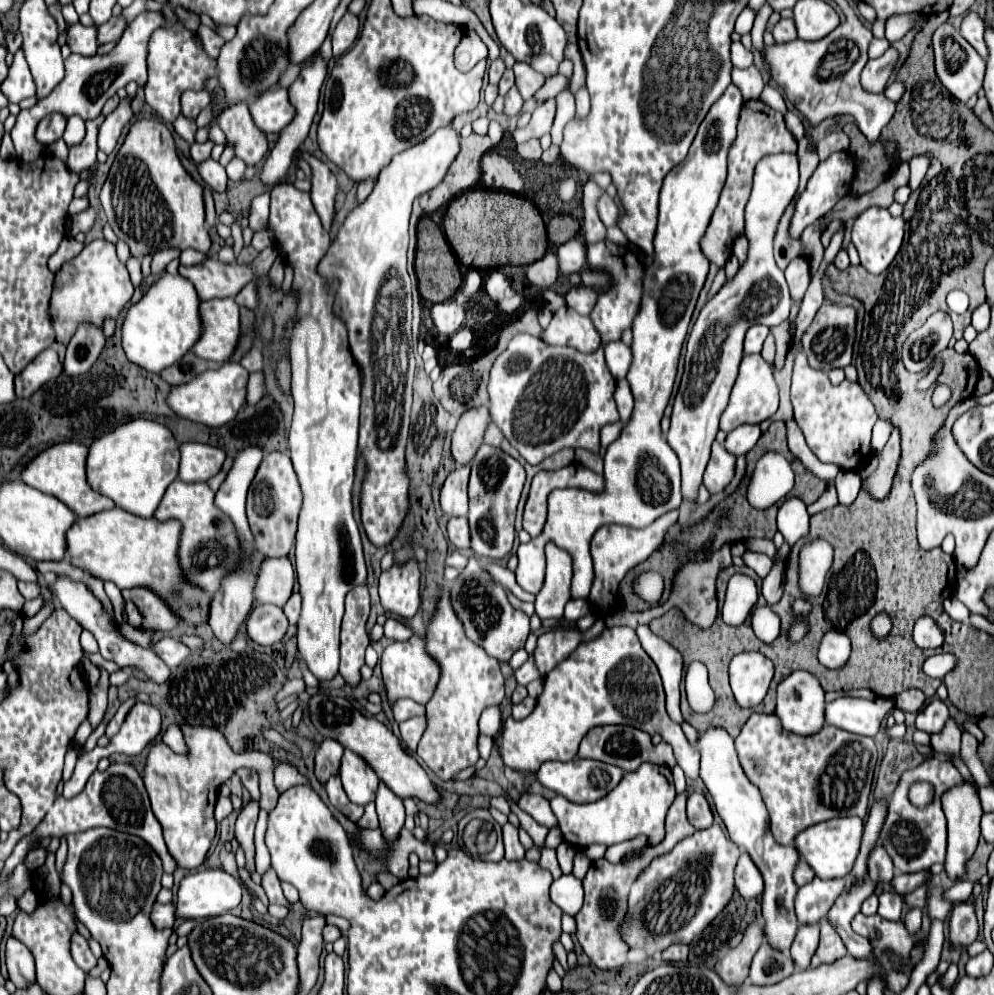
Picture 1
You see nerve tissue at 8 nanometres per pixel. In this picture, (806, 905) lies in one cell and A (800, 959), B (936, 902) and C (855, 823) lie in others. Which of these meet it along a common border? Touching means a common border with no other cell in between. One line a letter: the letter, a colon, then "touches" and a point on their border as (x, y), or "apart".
A: touches (809, 924)
B: apart
C: touches (828, 879)

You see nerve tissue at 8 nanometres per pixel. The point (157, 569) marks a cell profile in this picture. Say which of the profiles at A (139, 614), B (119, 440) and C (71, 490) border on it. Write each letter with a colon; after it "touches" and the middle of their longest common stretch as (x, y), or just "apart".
A: touches (155, 597)
B: touches (131, 514)
C: touches (96, 513)

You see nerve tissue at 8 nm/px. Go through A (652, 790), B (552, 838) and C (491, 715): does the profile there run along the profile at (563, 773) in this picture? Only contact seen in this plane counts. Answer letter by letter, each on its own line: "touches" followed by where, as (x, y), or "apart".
A: touches (595, 800)
B: apart
C: apart

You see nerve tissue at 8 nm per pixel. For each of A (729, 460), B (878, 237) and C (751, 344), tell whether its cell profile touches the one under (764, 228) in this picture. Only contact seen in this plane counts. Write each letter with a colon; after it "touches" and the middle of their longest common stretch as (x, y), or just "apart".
A: touches (707, 463)
B: apart
C: touches (746, 333)

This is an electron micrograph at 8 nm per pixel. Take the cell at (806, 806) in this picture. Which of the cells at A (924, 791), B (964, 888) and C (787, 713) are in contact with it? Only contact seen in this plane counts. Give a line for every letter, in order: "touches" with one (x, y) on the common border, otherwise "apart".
A: apart
B: apart
C: touches (795, 732)

